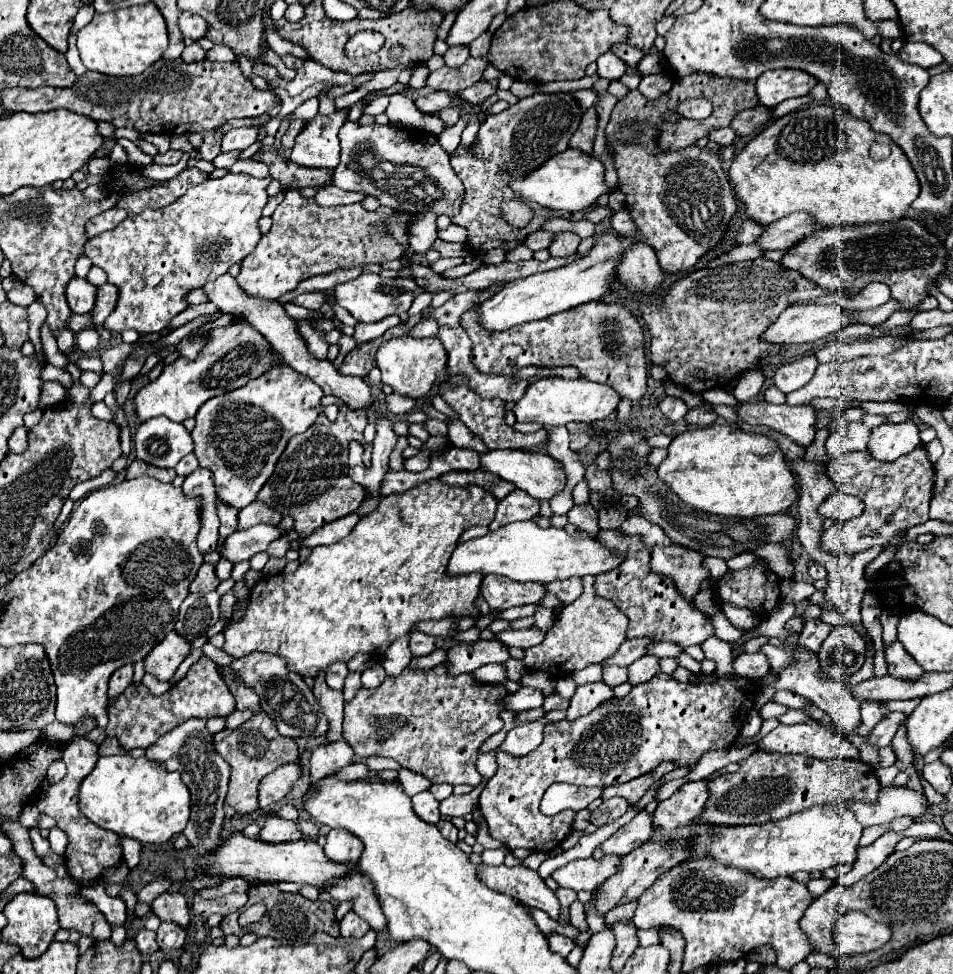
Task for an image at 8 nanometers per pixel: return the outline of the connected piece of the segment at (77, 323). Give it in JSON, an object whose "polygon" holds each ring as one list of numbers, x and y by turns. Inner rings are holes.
{"polygon":[[83,314,83,316,71,316,69,318,69,322,67,322,67,328,73,332,73,334,77,334,77,332,81,332,81,330,85,330,85,328,91,328,91,316,89,314]]}

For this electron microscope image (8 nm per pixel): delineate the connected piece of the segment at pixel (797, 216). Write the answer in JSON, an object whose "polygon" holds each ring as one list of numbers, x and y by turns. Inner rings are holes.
{"polygon":[[795,212,767,226,765,234,757,240,765,250,789,250,805,236,811,236,817,230,815,218,807,216,807,212]]}

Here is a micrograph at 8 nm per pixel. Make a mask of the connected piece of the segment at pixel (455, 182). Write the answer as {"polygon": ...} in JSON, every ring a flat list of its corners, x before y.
{"polygon":[[347,120,339,130,339,140,341,162,333,170,333,184,341,190,357,190,375,196,381,206,389,206,391,210,433,210,435,214,447,216,455,216,459,212,465,190,449,164,449,154,437,142,437,136,393,124,361,126,359,122]]}

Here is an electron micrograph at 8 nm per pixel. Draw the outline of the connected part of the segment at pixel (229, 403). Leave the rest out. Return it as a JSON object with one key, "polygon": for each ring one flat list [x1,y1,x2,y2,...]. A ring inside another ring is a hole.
{"polygon":[[277,364,263,376,245,384,243,388,231,390,223,396,215,396,215,400,207,400,207,404,203,404,203,408,199,408,195,416,197,424,191,436,195,440,195,456,199,460,199,466,213,472,217,500,237,510,251,504,257,498,259,488,263,488,263,484,271,478,275,464,281,452,285,450,289,438,305,432,323,412,321,398,323,390,315,382,311,382,307,376,295,372,285,364]]}

